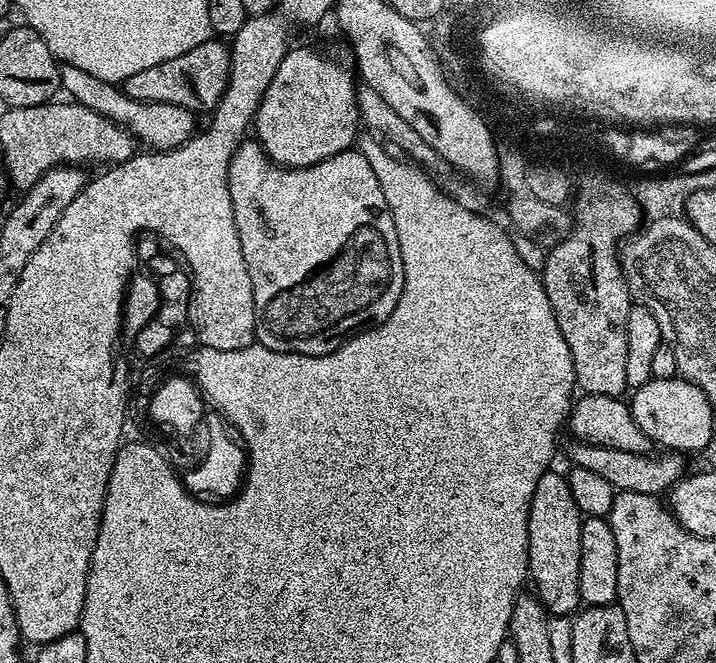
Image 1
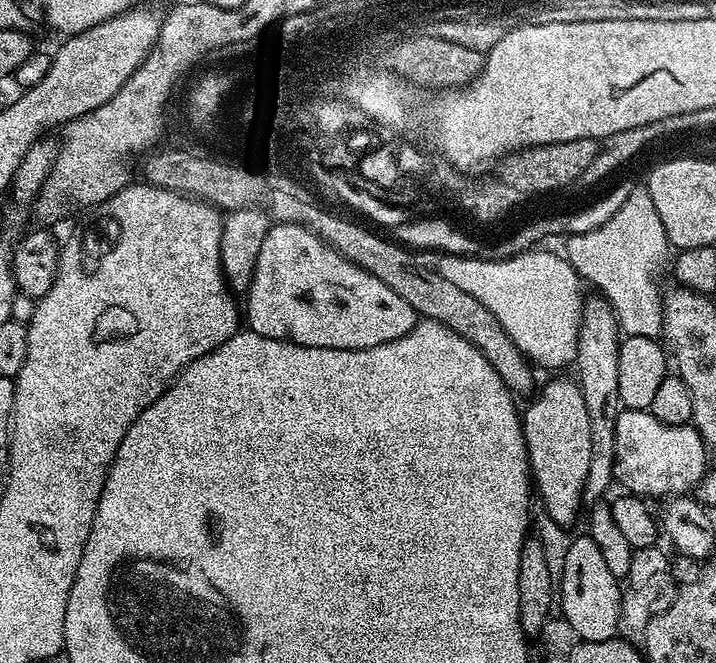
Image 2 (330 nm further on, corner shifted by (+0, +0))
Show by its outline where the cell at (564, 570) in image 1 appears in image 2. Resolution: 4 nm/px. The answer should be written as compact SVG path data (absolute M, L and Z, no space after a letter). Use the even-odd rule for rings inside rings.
M569 378L569 380L552 380L544 389L539 389L540 397L529 406L528 409L523 409L522 423L524 426L524 441L528 447L528 467L530 469L530 475L532 483L534 485L535 495L544 503L544 512L553 520L556 524L572 524L576 520L576 515L582 511L582 505L576 500L576 391L579 390L579 383L575 379Z

